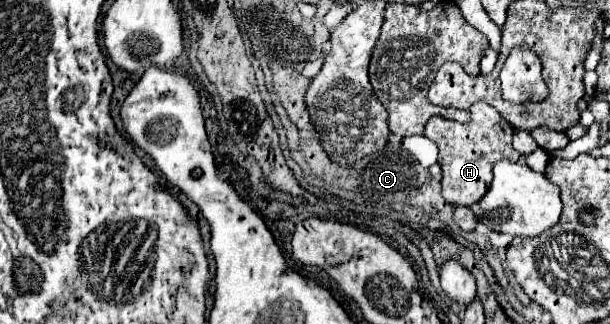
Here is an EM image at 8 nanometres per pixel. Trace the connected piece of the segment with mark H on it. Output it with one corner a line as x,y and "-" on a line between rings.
485,102
473,104
471,120
461,124
455,120
447,120
443,116
429,118
425,126
425,136
439,146
437,164
443,170
441,192
443,198
457,206
471,206
479,202
479,198
487,192
491,184
493,164
499,160
519,160
519,152
511,146
513,128
497,114
497,110

